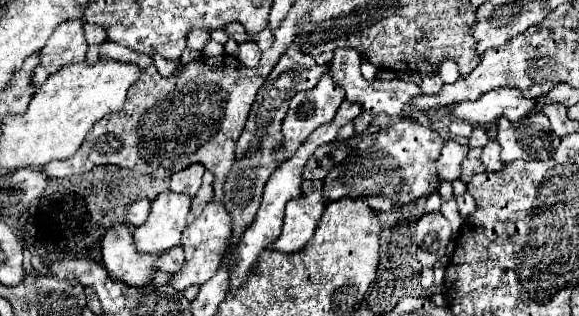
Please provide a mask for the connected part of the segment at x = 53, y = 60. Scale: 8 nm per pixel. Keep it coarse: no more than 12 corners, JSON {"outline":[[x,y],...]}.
{"outline":[[79,19],[61,23],[39,51],[39,87],[51,71],[85,59]]}

